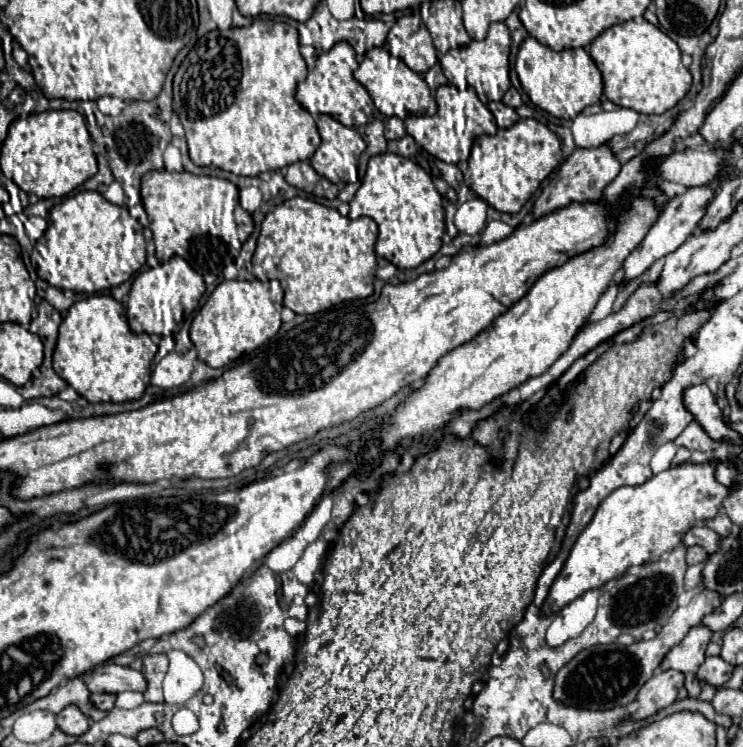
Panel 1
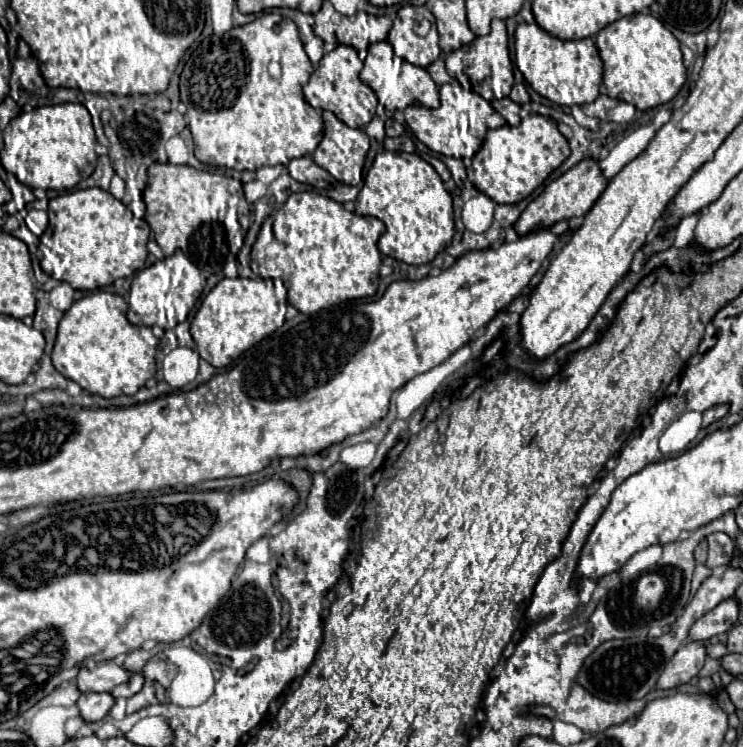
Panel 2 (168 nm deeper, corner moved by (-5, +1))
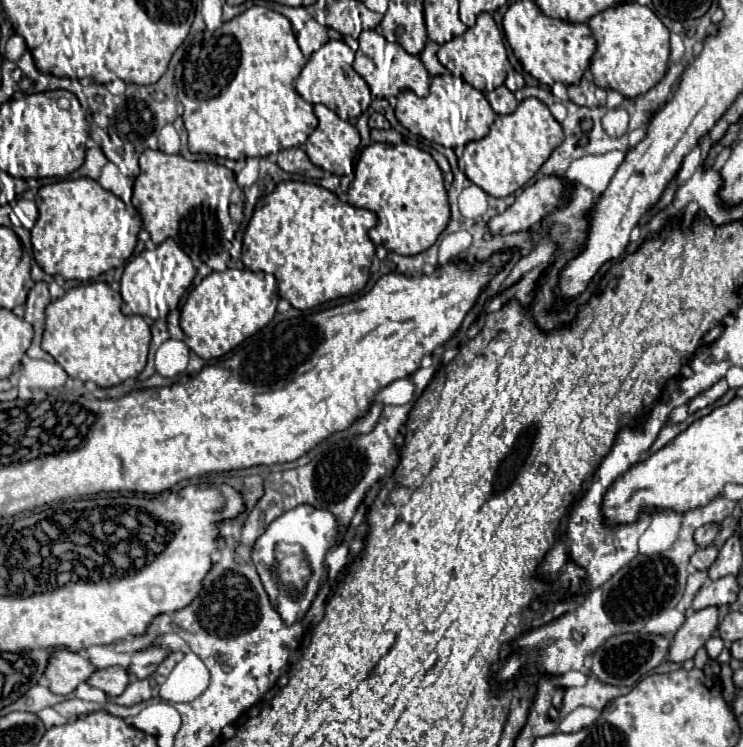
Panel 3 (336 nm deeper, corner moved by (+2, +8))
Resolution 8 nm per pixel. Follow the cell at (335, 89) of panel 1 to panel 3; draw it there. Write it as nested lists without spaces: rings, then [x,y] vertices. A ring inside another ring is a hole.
[[[342,39],[328,41],[308,59],[306,67],[296,79],[296,91],[312,105],[316,103],[326,105],[340,119],[346,121],[352,121],[354,117],[358,119],[370,105],[370,89],[366,81],[352,69],[352,61],[354,61],[354,51]]]

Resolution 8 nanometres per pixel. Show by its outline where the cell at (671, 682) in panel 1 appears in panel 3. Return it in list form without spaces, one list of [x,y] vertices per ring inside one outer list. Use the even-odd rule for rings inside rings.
[[[706,607],[702,611],[694,611],[688,615],[686,623],[676,631],[674,641],[668,651],[668,661],[684,663],[696,655],[700,647],[708,641],[708,637],[718,627],[718,607]]]

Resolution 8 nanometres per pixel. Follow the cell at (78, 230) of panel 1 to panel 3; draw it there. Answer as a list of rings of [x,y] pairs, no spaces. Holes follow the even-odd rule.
[[[62,179],[50,185],[44,185],[36,197],[38,205],[38,221],[30,230],[33,246],[33,258],[50,275],[60,275],[64,279],[90,281],[108,269],[126,265],[130,255],[134,253],[138,231],[142,229],[142,219],[133,207],[127,207],[116,195],[102,189],[94,179]]]

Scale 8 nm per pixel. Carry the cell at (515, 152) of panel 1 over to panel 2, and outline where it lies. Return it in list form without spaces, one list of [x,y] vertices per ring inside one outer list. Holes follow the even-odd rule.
[[[529,114],[519,126],[505,124],[501,128],[487,130],[487,138],[481,150],[473,156],[467,177],[479,192],[487,194],[497,204],[515,204],[541,186],[569,155],[567,138],[559,132],[557,124],[549,116]]]

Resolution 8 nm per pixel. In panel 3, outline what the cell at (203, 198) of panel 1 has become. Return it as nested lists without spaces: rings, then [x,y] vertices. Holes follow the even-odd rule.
[[[146,149],[140,155],[140,175],[134,181],[132,203],[142,215],[144,229],[150,233],[154,245],[160,245],[164,239],[172,237],[196,267],[204,263],[202,261],[204,255],[224,251],[220,239],[229,242],[233,240],[243,220],[243,202],[244,195],[236,184],[235,173],[212,159],[188,161],[182,155],[166,155],[162,151],[152,151],[152,149]]]

